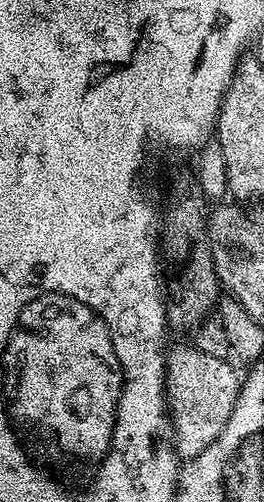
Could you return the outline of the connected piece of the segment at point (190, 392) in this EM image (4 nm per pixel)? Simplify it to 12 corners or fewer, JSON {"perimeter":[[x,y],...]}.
{"perimeter":[[193,344],[165,359],[181,460],[215,444],[242,384]]}

